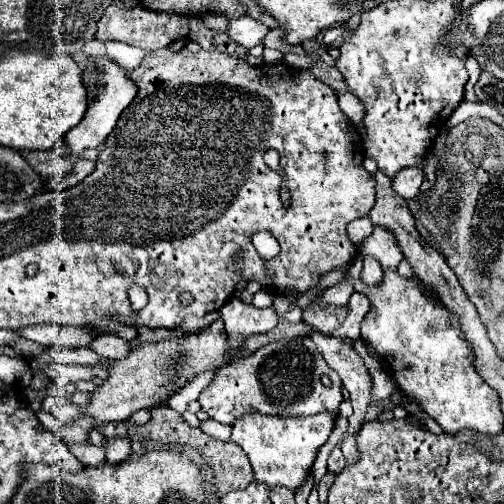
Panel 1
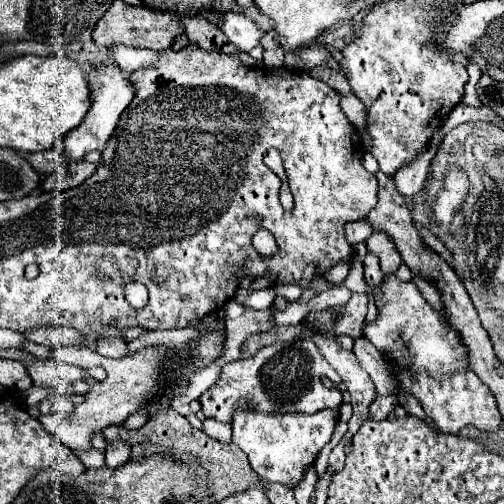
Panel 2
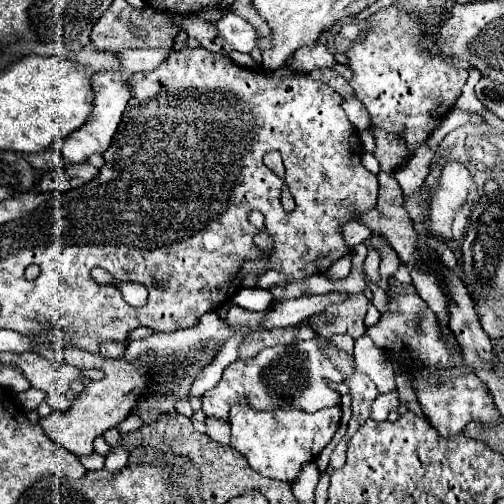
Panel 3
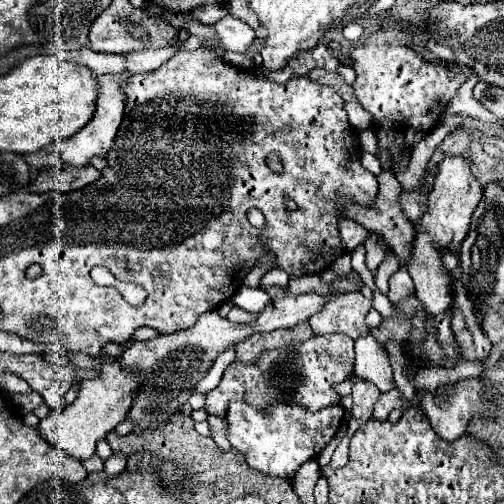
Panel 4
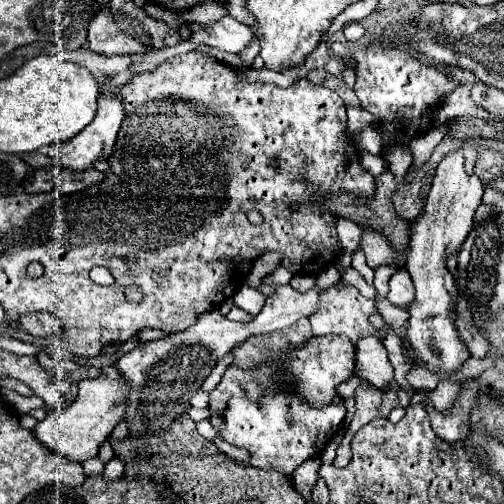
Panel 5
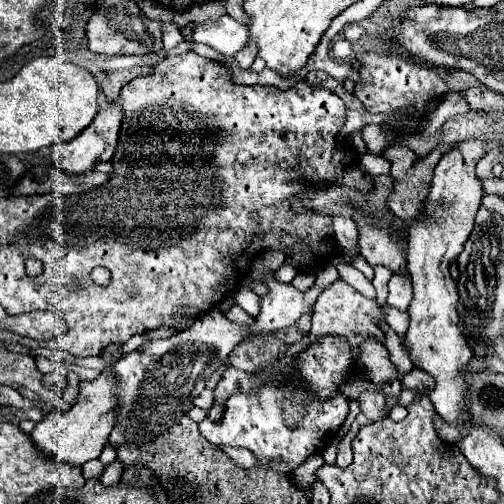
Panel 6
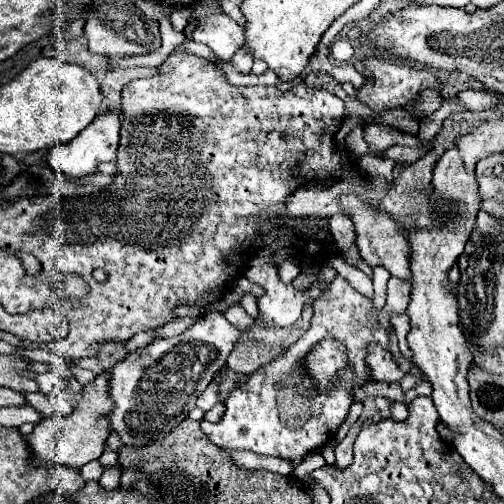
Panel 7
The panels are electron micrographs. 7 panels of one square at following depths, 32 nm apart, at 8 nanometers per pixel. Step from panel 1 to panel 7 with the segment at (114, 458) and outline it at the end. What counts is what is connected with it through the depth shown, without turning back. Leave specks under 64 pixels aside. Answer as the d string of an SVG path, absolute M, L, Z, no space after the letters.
M116 464L116 468L106 468L104 474L100 476L100 486L106 490L114 490L120 486L120 474L122 474L122 466Z

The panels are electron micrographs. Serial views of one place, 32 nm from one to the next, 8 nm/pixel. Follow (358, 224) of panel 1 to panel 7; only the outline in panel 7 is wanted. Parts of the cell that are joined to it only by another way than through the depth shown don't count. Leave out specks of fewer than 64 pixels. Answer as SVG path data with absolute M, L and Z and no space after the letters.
M334 214L330 218L330 234L340 250L350 250L356 244L356 230L348 216Z

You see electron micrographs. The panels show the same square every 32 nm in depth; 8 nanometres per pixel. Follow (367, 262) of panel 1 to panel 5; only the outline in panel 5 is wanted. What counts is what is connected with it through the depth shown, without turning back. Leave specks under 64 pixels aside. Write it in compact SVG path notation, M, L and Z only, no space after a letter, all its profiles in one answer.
M366 228L360 246L362 246L362 250L366 254L366 262L372 270L380 264L386 264L386 260L398 260L398 254L396 254L394 246L380 232L374 232L374 230Z

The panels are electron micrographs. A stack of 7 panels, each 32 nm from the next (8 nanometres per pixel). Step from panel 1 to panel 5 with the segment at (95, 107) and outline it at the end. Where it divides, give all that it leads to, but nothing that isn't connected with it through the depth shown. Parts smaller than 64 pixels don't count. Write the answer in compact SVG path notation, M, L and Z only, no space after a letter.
M104 78L100 82L100 98L98 98L98 112L92 120L92 124L88 124L88 128L80 130L72 140L68 142L60 142L60 150L58 150L58 158L66 168L72 170L86 170L92 166L92 162L96 158L106 160L110 156L110 152L114 150L114 142L116 142L116 134L118 128L124 120L124 106L122 106L122 98L118 96L118 90L114 90L112 86L112 78Z

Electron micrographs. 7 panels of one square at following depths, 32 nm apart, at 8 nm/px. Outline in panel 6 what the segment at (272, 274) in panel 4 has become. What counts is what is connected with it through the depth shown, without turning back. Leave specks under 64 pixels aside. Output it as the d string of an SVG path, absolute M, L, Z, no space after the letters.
M282 264L278 270L276 270L276 276L274 278L278 278L280 282L292 282L292 278L298 274L298 270L294 268L294 266L290 266L290 264Z

